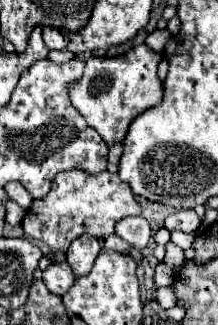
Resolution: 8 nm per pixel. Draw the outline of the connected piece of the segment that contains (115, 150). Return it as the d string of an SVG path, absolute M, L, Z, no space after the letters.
M115 143L115 145L109 147L109 167L107 167L107 171L117 173L119 159L121 159L121 143Z

